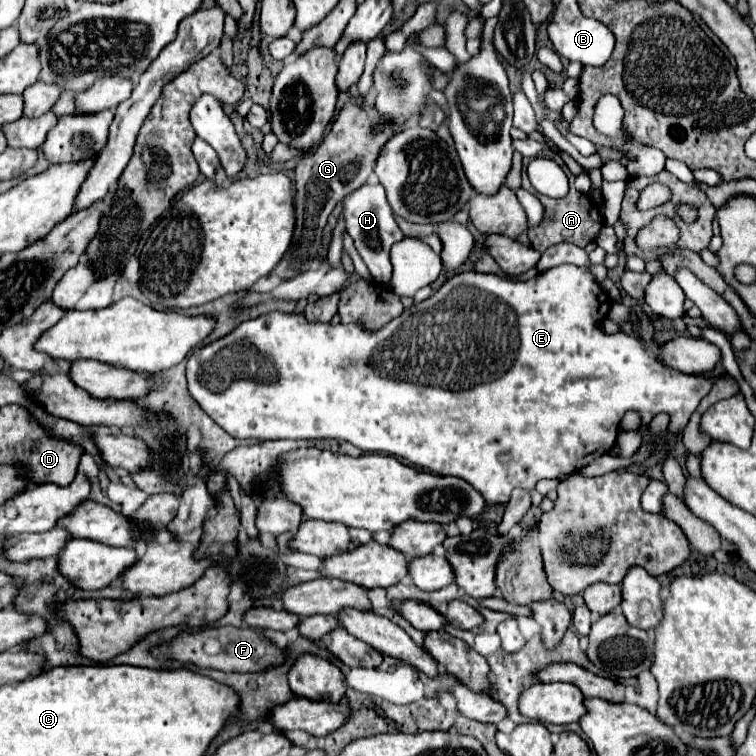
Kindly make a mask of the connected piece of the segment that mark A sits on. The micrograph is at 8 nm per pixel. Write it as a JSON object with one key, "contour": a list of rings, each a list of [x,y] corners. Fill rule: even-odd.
{"contour":[[[546,149],[546,155],[552,157],[552,159],[562,167],[563,171],[568,176],[570,189],[568,195],[562,197],[562,199],[552,199],[552,197],[546,197],[546,195],[538,193],[538,191],[530,185],[530,180],[528,175],[526,175],[526,167],[528,167],[528,163],[530,163],[531,159],[523,158],[522,187],[524,187],[526,191],[534,193],[534,195],[542,201],[542,205],[544,205],[544,209],[546,209],[546,215],[548,215],[548,217],[546,217],[548,221],[542,221],[542,225],[536,225],[536,227],[528,229],[530,245],[532,245],[534,249],[538,249],[538,251],[546,251],[548,247],[552,247],[552,245],[556,245],[556,243],[562,243],[562,241],[566,241],[566,243],[574,243],[574,245],[578,245],[578,247],[586,247],[588,243],[592,243],[592,241],[598,237],[600,227],[602,227],[602,223],[604,223],[604,221],[602,221],[602,215],[600,215],[598,207],[594,205],[594,201],[592,201],[588,195],[582,195],[580,191],[574,189],[574,175],[569,171],[568,167],[564,165],[564,161],[558,153],[552,153],[552,151]],[[590,207],[592,207],[592,209],[590,209]]]}

